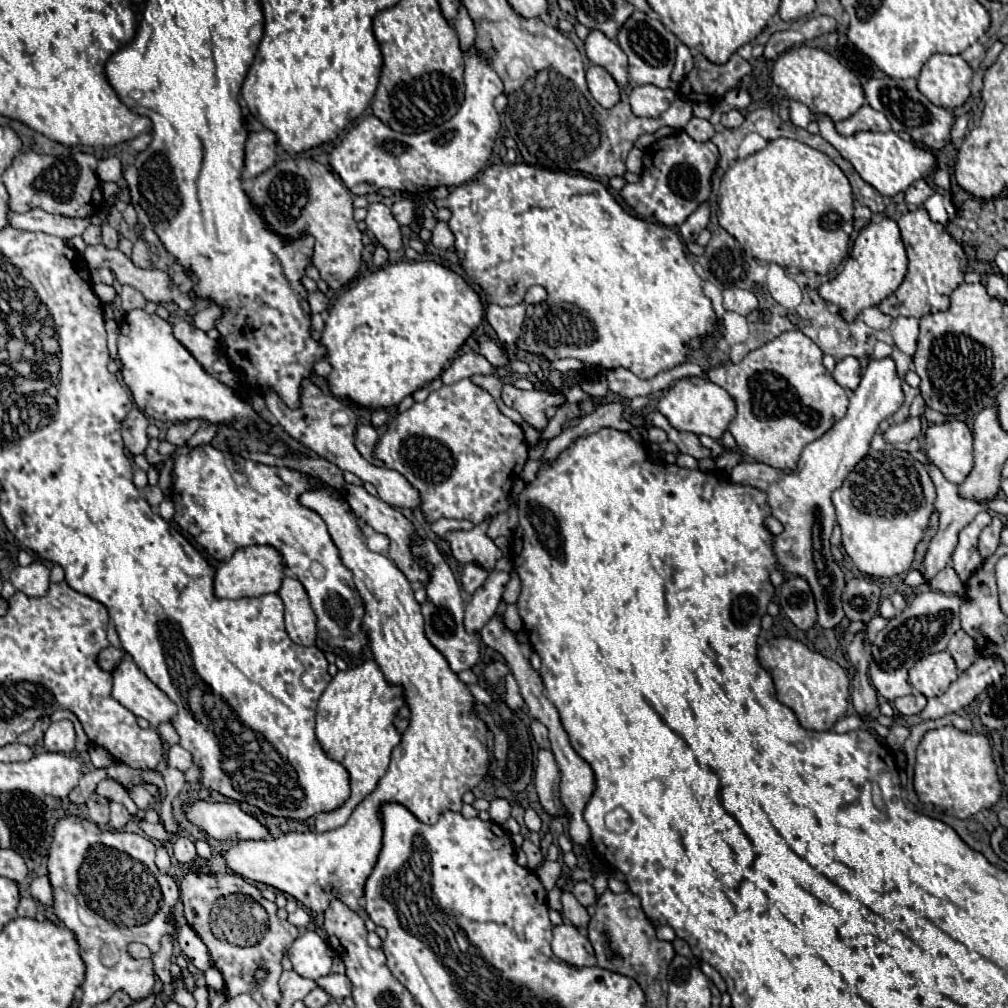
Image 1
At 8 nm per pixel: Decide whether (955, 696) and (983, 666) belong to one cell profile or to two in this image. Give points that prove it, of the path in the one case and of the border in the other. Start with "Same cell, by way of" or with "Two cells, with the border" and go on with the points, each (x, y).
Same cell, by way of (952, 693), (974, 675)

